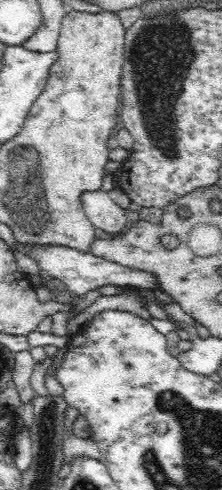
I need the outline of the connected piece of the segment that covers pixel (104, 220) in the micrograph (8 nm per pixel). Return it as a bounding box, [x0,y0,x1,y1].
[80,189,130,234]

